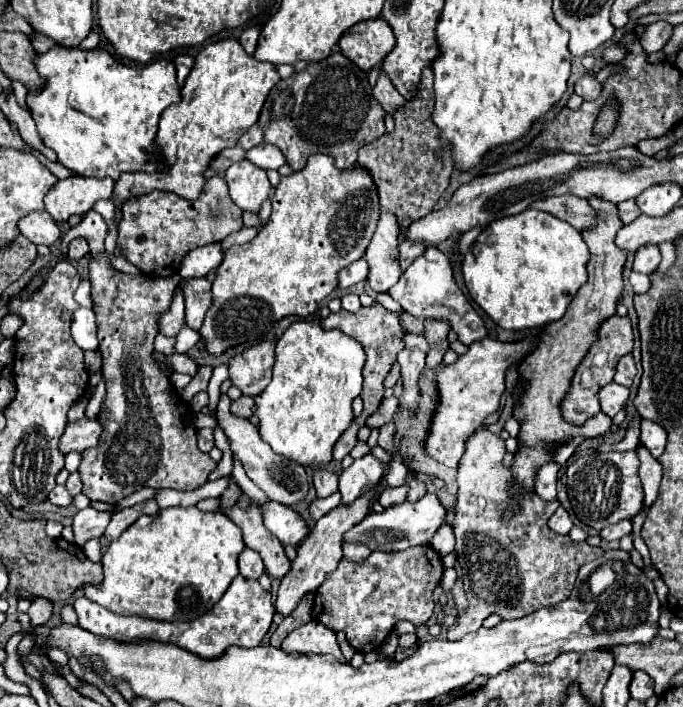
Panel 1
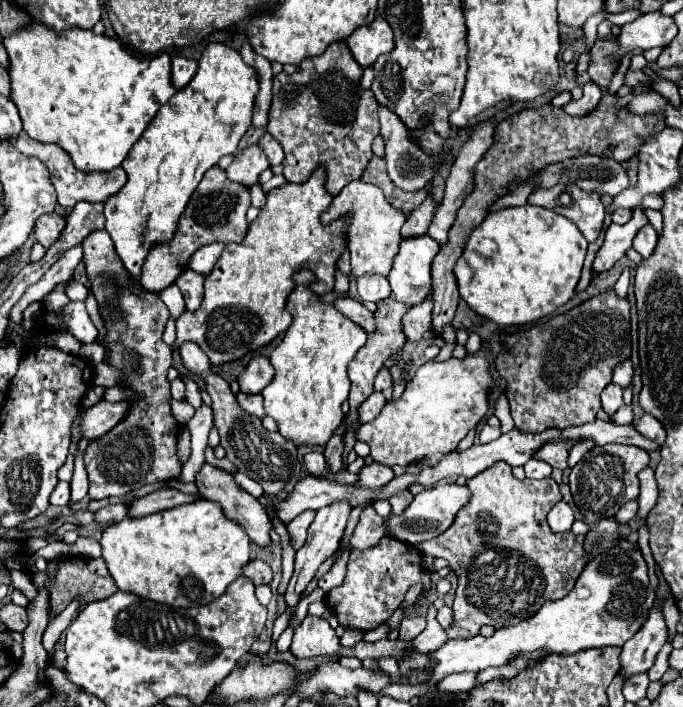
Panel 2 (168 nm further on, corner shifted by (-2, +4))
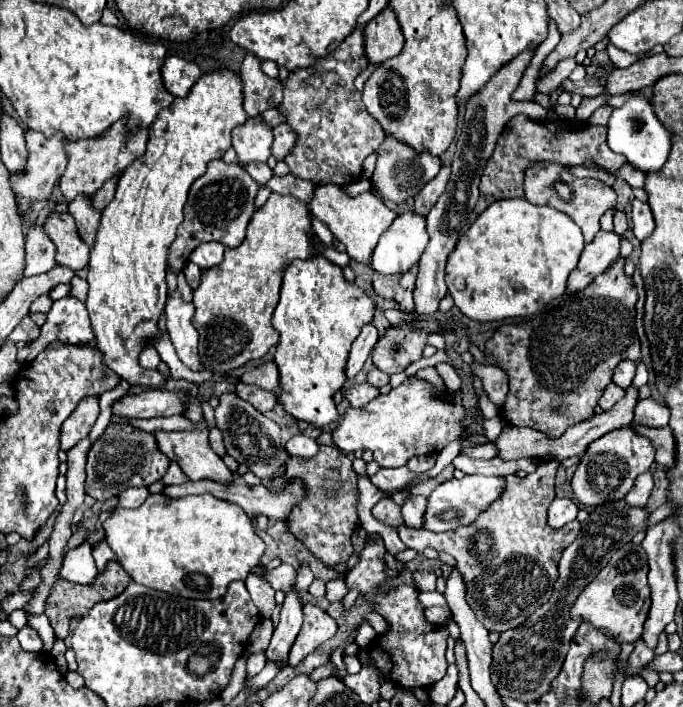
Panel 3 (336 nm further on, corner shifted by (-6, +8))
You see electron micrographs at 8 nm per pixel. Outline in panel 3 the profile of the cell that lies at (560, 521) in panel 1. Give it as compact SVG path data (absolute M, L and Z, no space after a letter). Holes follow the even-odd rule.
M556 498L548 510L548 524L552 528L562 528L568 522L576 520L578 514L578 504L574 504L568 498Z

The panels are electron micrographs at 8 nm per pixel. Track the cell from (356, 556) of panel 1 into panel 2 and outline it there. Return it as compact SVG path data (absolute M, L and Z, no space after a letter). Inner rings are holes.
M368 506L360 514L360 522L354 530L354 536L350 538L350 546L358 550L366 550L378 544L380 538L388 536L386 532L386 518L376 514L374 506Z

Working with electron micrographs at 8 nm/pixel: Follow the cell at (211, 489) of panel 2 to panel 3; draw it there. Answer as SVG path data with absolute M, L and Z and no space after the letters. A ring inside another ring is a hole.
M154 432L160 450L186 472L190 480L214 480L232 484L234 472L210 450L208 432Z

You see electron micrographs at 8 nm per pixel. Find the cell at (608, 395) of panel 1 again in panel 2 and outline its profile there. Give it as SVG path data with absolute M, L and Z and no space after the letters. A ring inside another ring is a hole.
M608 384L604 390L602 390L602 410L612 416L624 402L622 402L622 388L616 386L616 384Z

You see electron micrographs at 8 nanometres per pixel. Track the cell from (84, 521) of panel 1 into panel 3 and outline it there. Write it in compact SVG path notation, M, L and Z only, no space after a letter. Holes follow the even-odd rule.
M126 488L118 496L118 508L138 508L148 498L148 488Z

